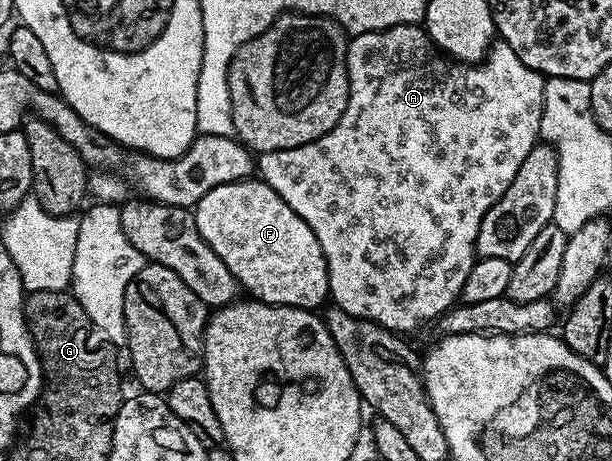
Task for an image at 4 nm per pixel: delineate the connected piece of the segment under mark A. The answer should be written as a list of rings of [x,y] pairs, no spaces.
[[[413,23],[354,36],[347,45],[347,76],[349,101],[345,105],[345,113],[341,113],[341,121],[312,143],[284,151],[262,152],[257,159],[257,171],[263,182],[286,201],[289,209],[293,209],[293,213],[297,213],[297,217],[313,229],[313,237],[317,237],[317,245],[321,245],[321,253],[327,262],[329,295],[334,306],[358,319],[378,323],[389,331],[407,333],[403,331],[411,331],[430,319],[431,322],[438,320],[460,302],[465,277],[469,277],[477,261],[475,242],[482,218],[505,193],[522,161],[539,139],[545,79],[538,71],[525,66],[521,57],[517,57],[517,53],[513,53],[513,49],[502,41],[492,43],[482,63],[460,63],[444,55],[432,43],[426,30]]]

